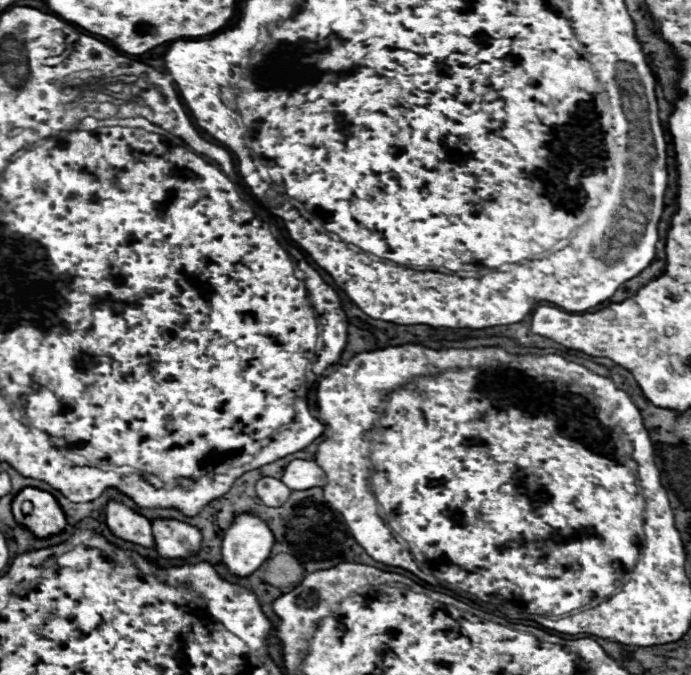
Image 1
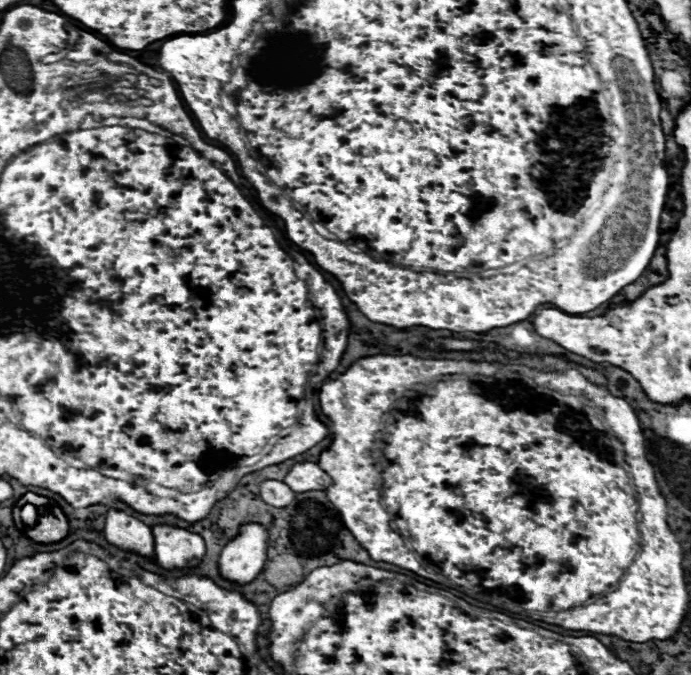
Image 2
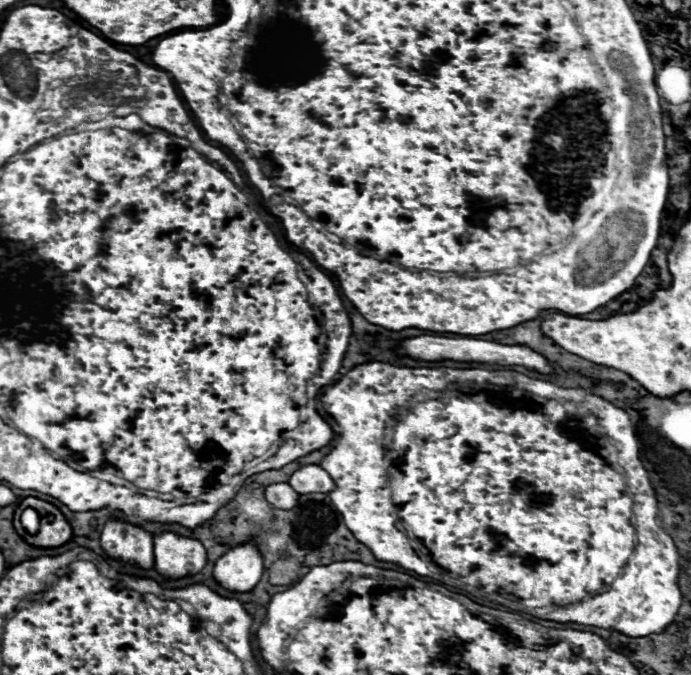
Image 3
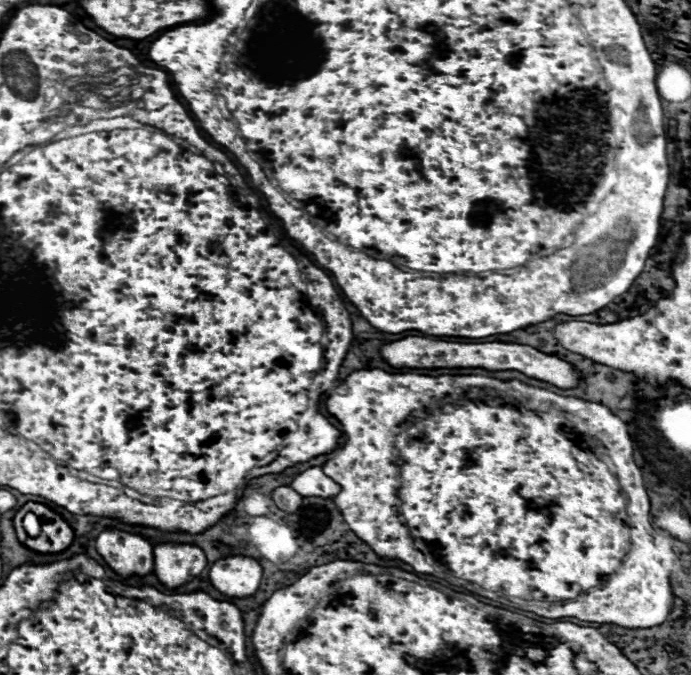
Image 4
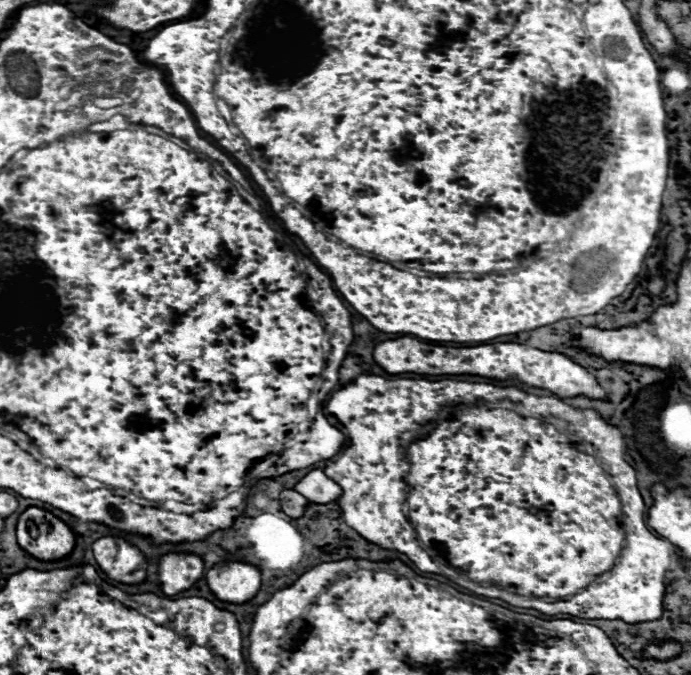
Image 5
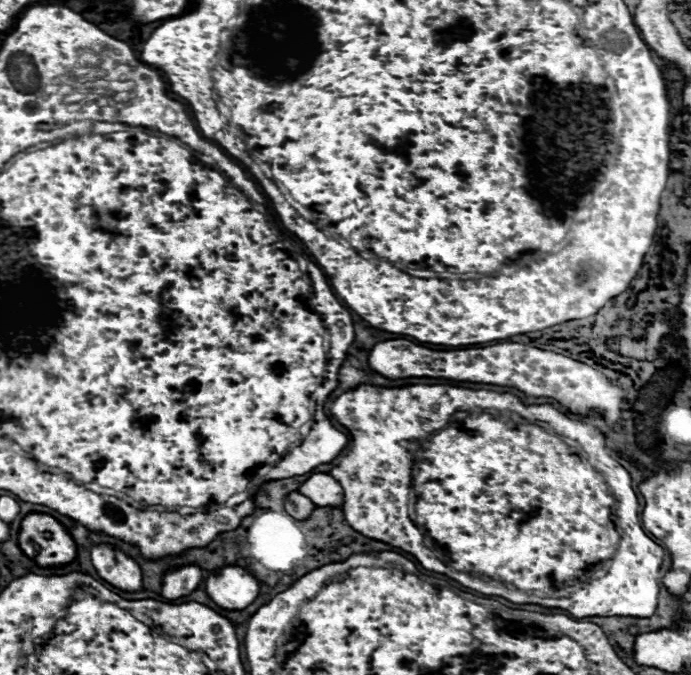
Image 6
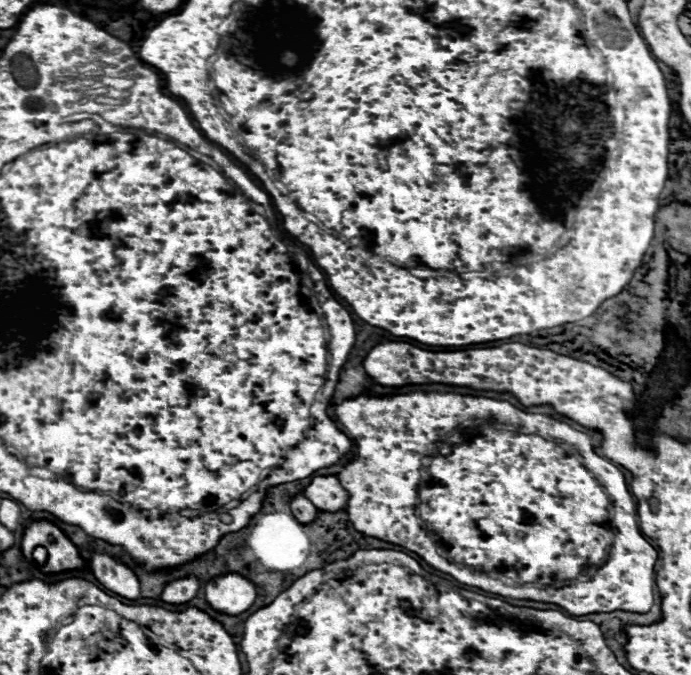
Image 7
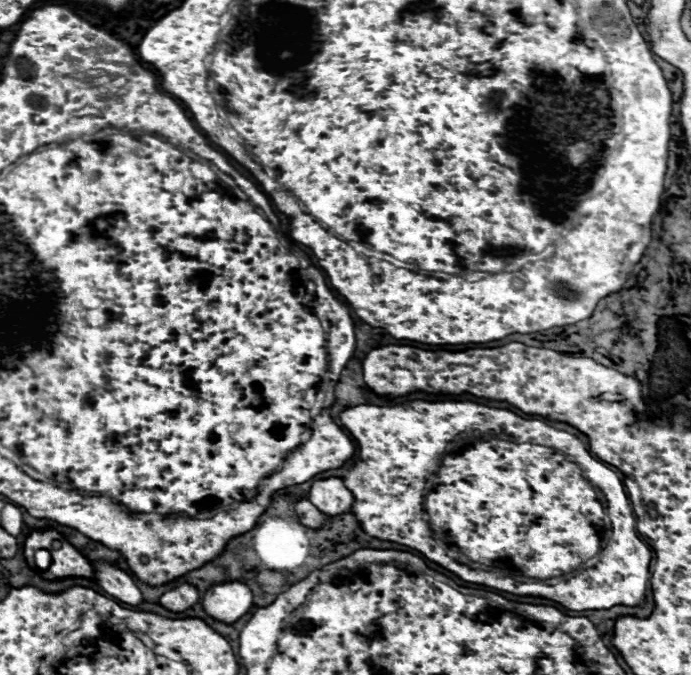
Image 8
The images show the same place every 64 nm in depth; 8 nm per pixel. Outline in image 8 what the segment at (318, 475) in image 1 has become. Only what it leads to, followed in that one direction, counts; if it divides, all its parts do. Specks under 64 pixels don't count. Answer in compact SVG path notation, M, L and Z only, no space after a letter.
M326 478L316 480L308 492L308 500L320 508L320 512L336 516L350 510L354 496L348 492L348 488L342 484L340 478Z

